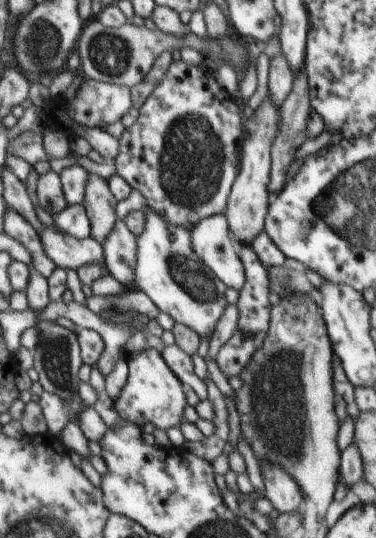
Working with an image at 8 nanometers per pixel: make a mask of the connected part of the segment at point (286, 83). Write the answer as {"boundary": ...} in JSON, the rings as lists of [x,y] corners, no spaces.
{"boundary":[[[283,54],[266,60],[269,67],[269,98],[277,109],[292,92],[294,73]]]}

